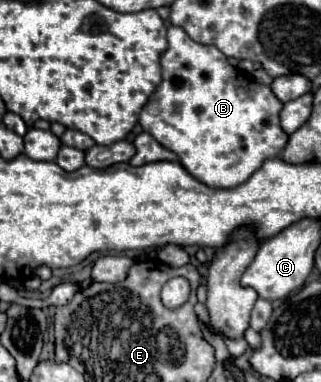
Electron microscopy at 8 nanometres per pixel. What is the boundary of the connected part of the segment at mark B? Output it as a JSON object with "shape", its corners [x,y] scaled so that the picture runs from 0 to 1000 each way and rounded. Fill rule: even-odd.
{"shape":[[[526,68],[520,99],[526,126],[502,152],[508,215],[464,257],[470,277],[452,277],[439,288],[433,325],[489,372],[502,372],[502,382],[545,398],[564,435],[576,435],[576,445],[589,445],[601,466],[626,466],[626,476],[664,492],[745,487],[776,466],[776,455],[788,455],[788,445],[813,440],[813,424],[863,414],[882,398],[900,366],[900,356],[869,330],[869,293],[882,272],[857,257],[838,225],[763,215],[751,188],[726,178],[670,120],[639,120],[595,105],[558,68]],[[539,272],[564,272],[558,293],[539,293]]]}

